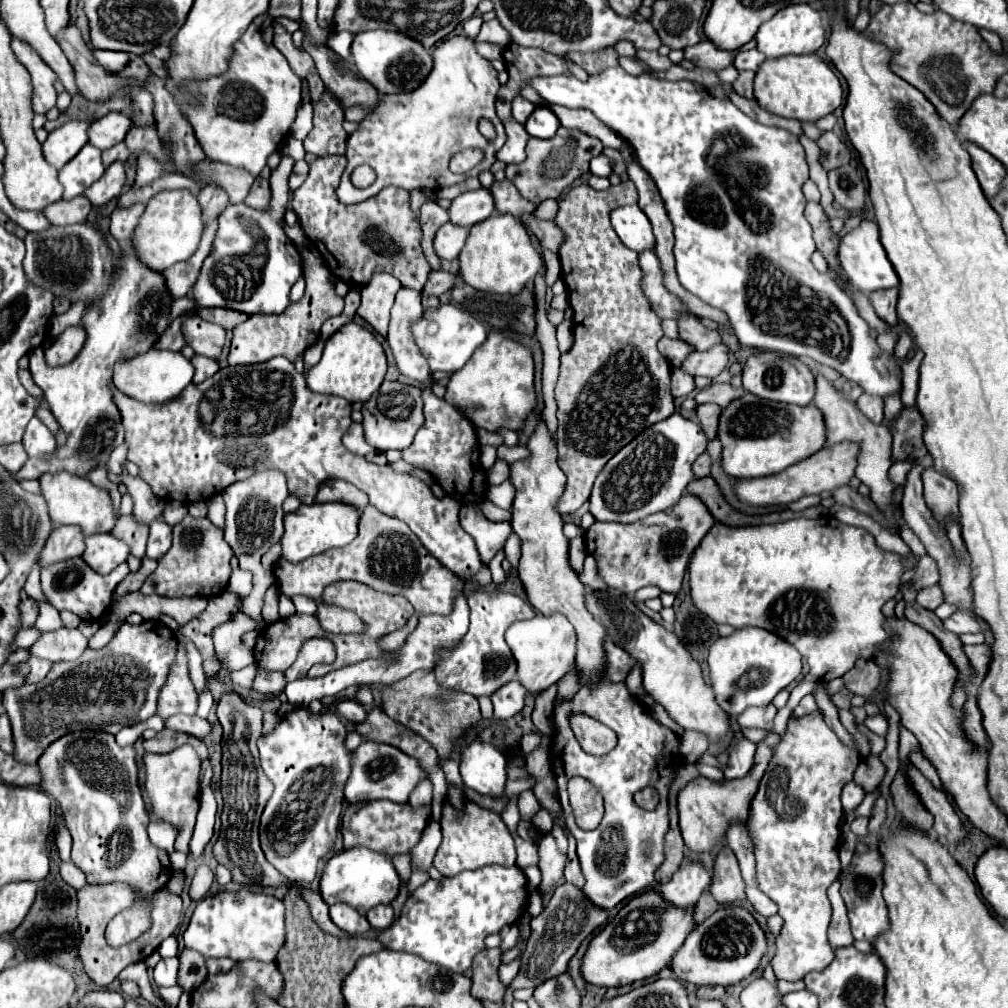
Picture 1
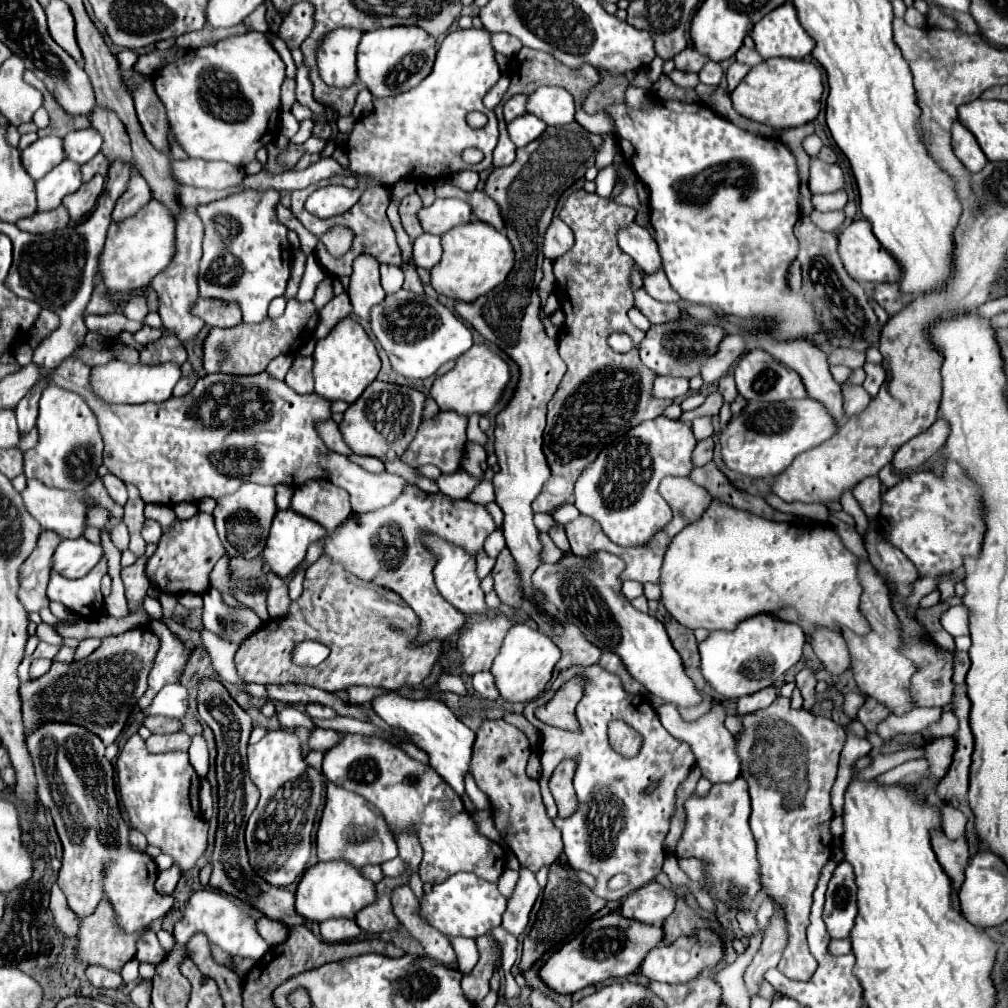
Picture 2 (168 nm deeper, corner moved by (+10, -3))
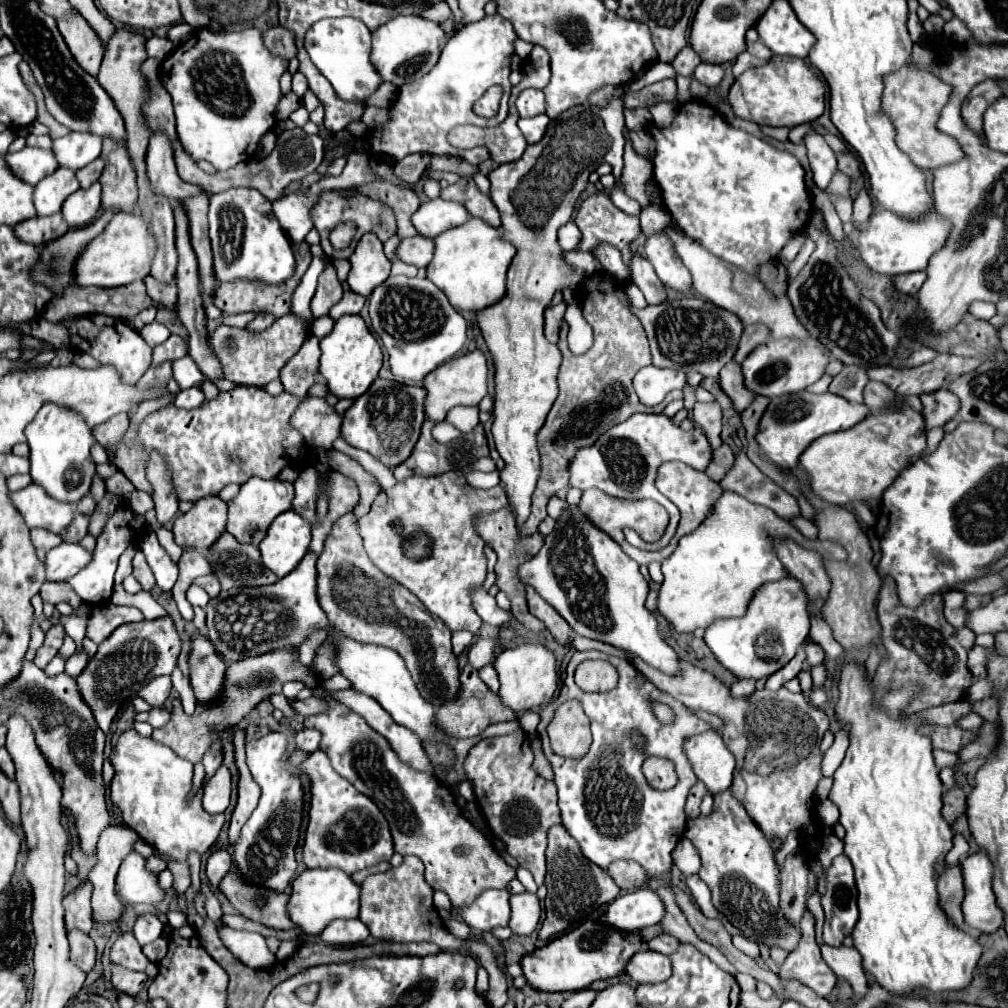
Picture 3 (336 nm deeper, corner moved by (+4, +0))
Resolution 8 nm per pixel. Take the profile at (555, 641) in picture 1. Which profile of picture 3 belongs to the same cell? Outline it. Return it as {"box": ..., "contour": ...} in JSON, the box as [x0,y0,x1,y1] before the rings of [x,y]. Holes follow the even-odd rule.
{"box":[494,639,558,711],"contour":[[[528,639],[512,649],[502,651],[494,661],[494,669],[498,671],[498,679],[500,679],[498,695],[502,703],[512,711],[526,711],[544,705],[552,699],[556,691],[556,683],[558,683],[556,655],[536,639]]]}

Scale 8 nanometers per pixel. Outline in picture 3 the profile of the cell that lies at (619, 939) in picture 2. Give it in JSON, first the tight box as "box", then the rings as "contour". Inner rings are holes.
{"box":[520,921,646,993],"contour":[[[586,921],[570,933],[556,937],[542,949],[536,949],[534,953],[526,955],[520,965],[532,987],[540,991],[574,993],[586,989],[598,979],[618,977],[620,973],[624,973],[630,957],[642,949],[646,949],[646,941],[638,931],[630,933],[614,929],[604,921]]]}

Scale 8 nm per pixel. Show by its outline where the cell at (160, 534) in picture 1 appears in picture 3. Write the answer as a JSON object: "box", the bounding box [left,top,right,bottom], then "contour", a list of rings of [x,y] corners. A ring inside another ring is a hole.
{"box":[148,457,178,525],"contour":[[[150,457],[148,477],[150,477],[150,483],[154,485],[152,497],[154,497],[156,519],[160,525],[166,525],[178,513],[178,499],[170,489],[170,479],[166,477],[166,469],[162,469],[162,461],[158,461],[158,457]]]}

